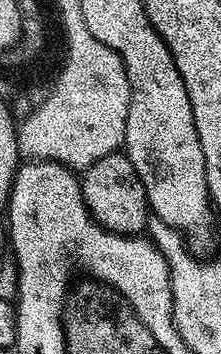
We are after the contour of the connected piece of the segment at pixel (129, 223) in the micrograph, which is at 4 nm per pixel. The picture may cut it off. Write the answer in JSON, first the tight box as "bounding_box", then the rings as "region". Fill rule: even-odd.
{"bounding_box":[80,152,150,236],"region":[[[111,152],[106,158],[98,158],[94,166],[83,169],[80,189],[90,214],[109,232],[123,236],[135,236],[143,233],[150,221],[150,209],[142,178],[134,170],[134,162],[123,152]]]}

